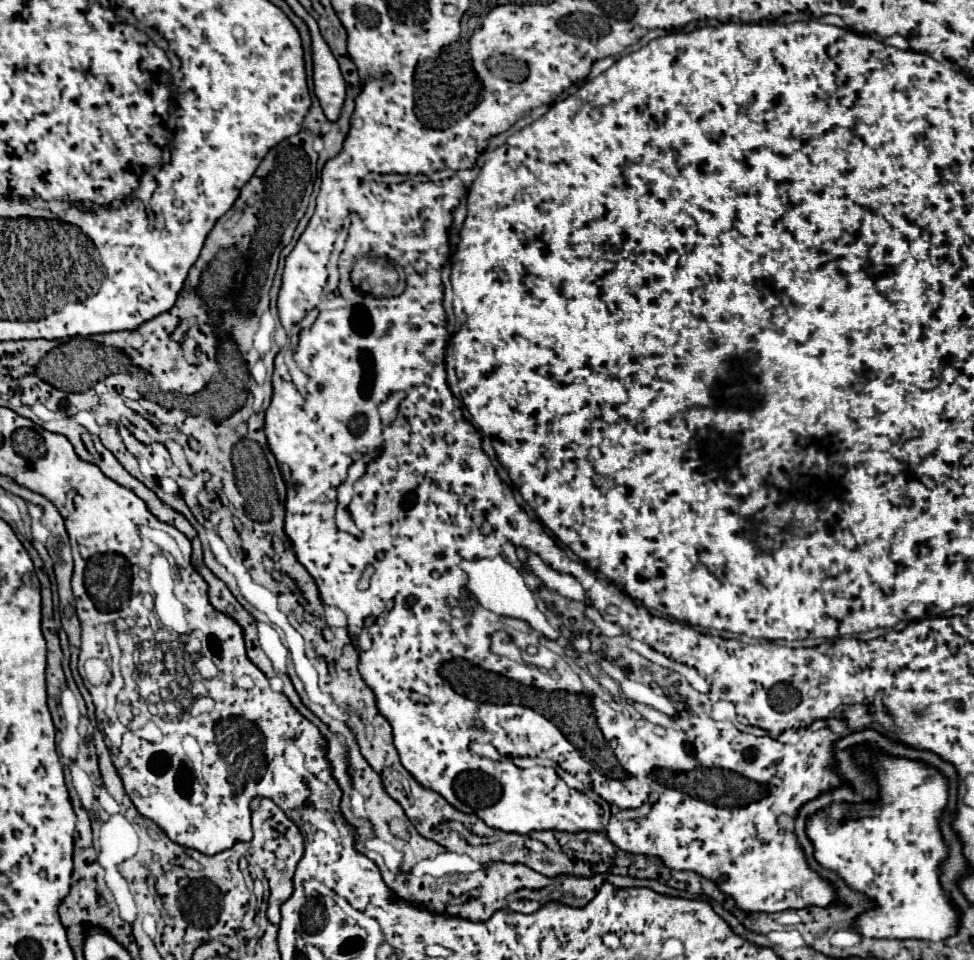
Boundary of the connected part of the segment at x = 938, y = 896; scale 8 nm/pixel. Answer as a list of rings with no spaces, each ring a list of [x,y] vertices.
[[[868,749],[856,753],[858,763],[874,763],[876,777],[880,783],[880,801],[868,805],[844,805],[848,811],[848,819],[842,823],[832,823],[826,819],[826,813],[820,811],[808,821],[808,837],[814,843],[814,857],[820,865],[840,873],[840,877],[850,883],[856,891],[862,891],[876,899],[878,909],[872,913],[864,913],[856,925],[864,937],[878,939],[932,939],[940,941],[950,937],[958,925],[958,911],[952,907],[950,899],[940,887],[938,867],[946,859],[946,845],[938,833],[938,817],[946,805],[948,785],[942,775],[934,769],[924,767],[918,761],[896,759],[876,755]]]

